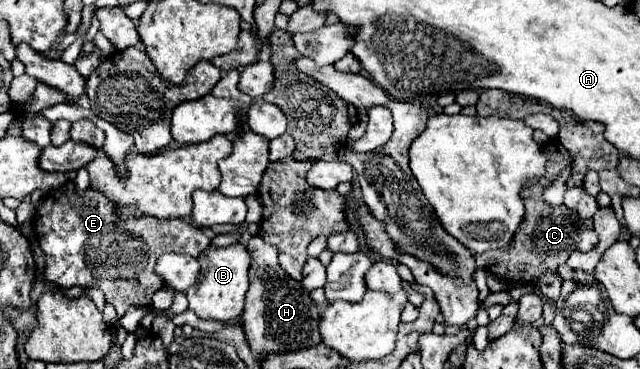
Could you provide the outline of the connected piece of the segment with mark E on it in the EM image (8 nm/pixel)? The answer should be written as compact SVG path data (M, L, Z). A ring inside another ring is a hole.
M66 181L62 187L50 191L42 205L36 211L32 221L36 239L40 249L46 255L46 279L60 289L70 287L96 287L104 291L108 303L116 307L116 313L122 317L128 307L150 307L152 295L164 287L162 279L154 275L154 265L160 255L164 253L186 253L198 255L202 249L210 245L210 239L198 229L186 223L184 219L156 219L152 215L142 215L138 219L120 219L116 213L116 203L110 201L106 195L94 189L86 189L84 193L76 191L74 181Z

